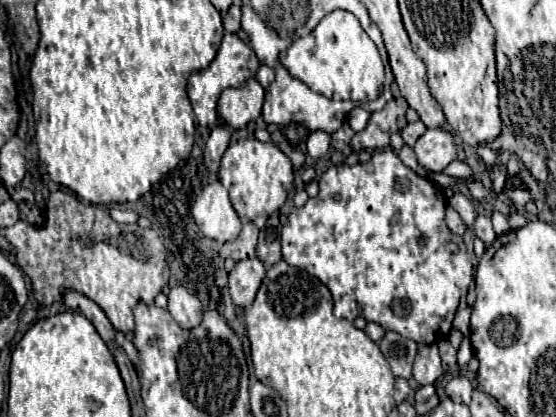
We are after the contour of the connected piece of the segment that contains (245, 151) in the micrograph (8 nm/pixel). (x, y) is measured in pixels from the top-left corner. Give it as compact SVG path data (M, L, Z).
M239 139L235 145L229 145L227 153L223 155L219 167L219 181L229 191L231 205L239 219L253 221L259 215L273 215L277 213L285 199L287 191L293 185L293 165L287 155L273 143L261 143L257 139Z

